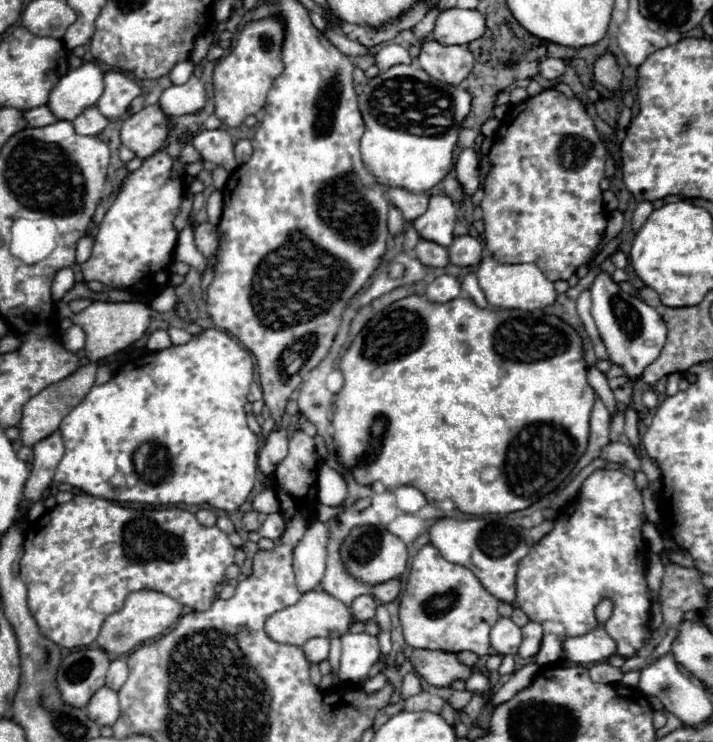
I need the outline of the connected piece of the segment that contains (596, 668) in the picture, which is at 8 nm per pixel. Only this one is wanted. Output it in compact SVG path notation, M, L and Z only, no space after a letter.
M598 662L590 668L592 682L604 682L604 684L618 684L622 680L622 670L610 666L608 662Z

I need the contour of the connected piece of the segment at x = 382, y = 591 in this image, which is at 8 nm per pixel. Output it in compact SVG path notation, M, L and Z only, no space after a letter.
M396 578L372 586L372 596L382 604L392 602L398 596L398 592L400 592L400 580L396 580Z

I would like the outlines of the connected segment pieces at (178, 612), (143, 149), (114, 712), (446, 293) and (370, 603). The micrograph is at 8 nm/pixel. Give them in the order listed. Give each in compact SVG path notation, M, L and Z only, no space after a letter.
M156 590L132 592L132 594L128 594L124 608L110 614L104 620L100 636L98 636L98 644L108 654L126 654L126 652L134 650L138 644L148 642L156 636L162 636L182 616L182 612L184 612L184 606L162 592L156 592Z
M156 104L146 106L124 120L120 138L138 158L148 158L162 148L168 138L168 116Z
M102 686L86 704L86 712L88 718L92 718L96 724L100 726L112 726L112 722L116 722L116 718L120 716L120 704L118 704L118 694L108 688Z
M442 274L426 288L426 298L430 302L448 302L460 294L460 282L454 276Z
M360 596L350 604L350 612L354 620L372 620L378 602L372 596Z

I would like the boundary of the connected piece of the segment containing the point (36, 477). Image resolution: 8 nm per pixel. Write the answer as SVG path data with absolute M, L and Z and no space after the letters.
M56 430L48 438L36 442L32 446L34 450L34 462L32 462L32 472L26 482L26 498L28 502L36 502L42 494L44 488L50 486L54 470L64 456L64 440L62 434Z

